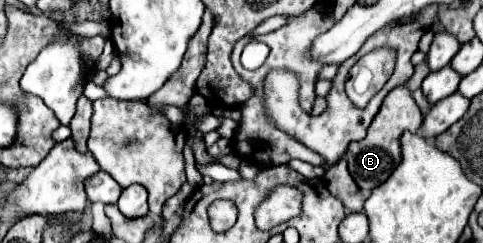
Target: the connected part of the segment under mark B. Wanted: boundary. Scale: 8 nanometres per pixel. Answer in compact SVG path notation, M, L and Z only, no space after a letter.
M398 86L394 88L386 100L380 106L380 112L376 114L374 122L368 128L368 136L360 142L354 142L348 146L346 150L346 160L348 160L348 170L350 176L354 178L354 182L360 186L360 190L370 192L376 186L380 186L382 182L388 180L388 176L398 168L400 160L402 160L402 152L400 152L400 136L410 130L416 132L422 126L422 112L416 106L412 92L406 86Z

